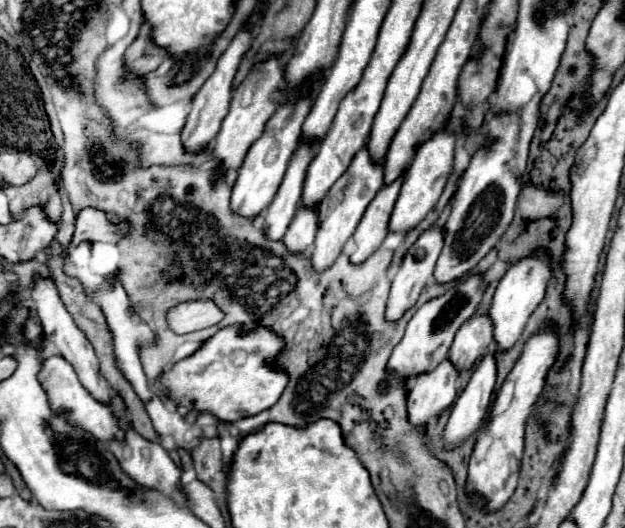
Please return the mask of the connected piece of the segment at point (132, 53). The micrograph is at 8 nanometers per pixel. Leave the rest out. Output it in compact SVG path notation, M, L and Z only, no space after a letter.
M145 24L141 28L141 34L125 52L127 66L135 74L143 74L143 76L157 70L159 64L165 62L167 58L169 58L169 50L165 50L153 42L153 28L149 24Z

